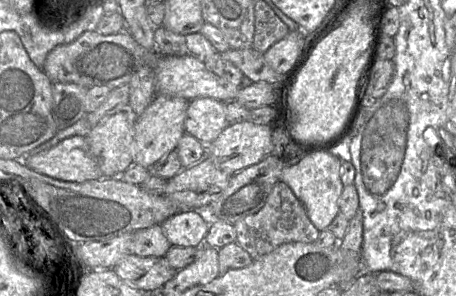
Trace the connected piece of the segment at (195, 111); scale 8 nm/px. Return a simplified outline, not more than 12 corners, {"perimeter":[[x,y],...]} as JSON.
{"perimeter":[[189,102],[185,133],[211,144],[228,125],[225,102]]}

